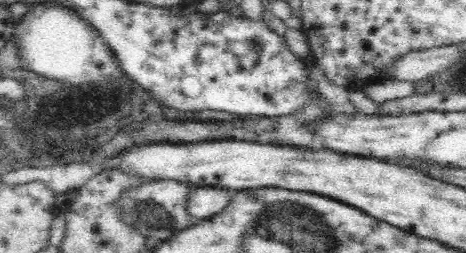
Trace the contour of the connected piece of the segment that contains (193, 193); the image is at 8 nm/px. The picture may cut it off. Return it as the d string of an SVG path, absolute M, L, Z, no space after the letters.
M197 188L197 190L188 190L184 207L187 210L187 216L203 220L221 212L228 202L229 194L225 190Z

